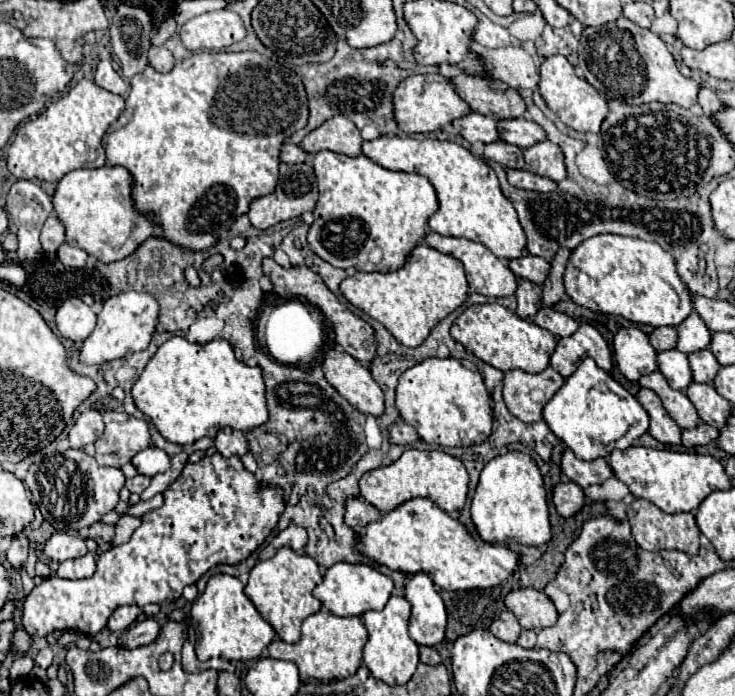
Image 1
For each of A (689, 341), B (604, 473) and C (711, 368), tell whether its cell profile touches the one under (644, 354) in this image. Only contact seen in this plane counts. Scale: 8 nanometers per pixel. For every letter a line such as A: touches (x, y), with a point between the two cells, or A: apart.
A: apart
B: apart
C: apart

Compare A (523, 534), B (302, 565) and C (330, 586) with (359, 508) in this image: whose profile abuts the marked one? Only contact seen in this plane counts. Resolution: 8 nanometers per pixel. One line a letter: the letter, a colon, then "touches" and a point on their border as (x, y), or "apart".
A: apart
B: apart
C: apart

